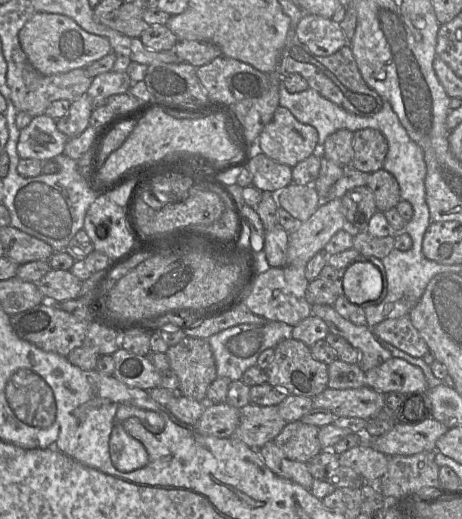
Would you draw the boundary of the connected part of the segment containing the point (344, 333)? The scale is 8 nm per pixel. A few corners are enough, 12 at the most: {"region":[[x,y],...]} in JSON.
{"region":[[314,304],[331,333],[360,353],[364,372],[393,355],[367,325],[356,325],[333,306]]}

